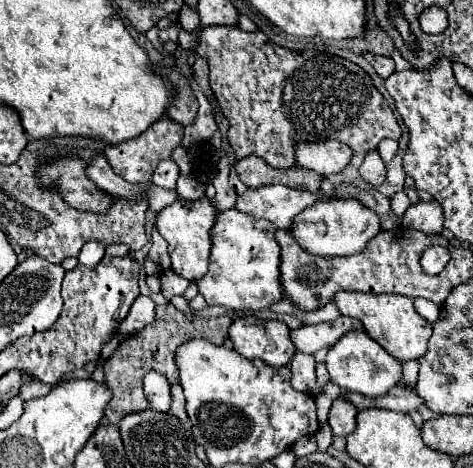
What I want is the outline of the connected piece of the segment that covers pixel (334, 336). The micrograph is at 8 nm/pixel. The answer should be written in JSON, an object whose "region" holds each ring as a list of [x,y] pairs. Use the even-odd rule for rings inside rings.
{"region":[[[339,315],[335,321],[329,321],[329,323],[291,329],[291,341],[297,351],[313,355],[323,347],[333,347],[351,329],[363,329],[363,325],[353,317]]]}

